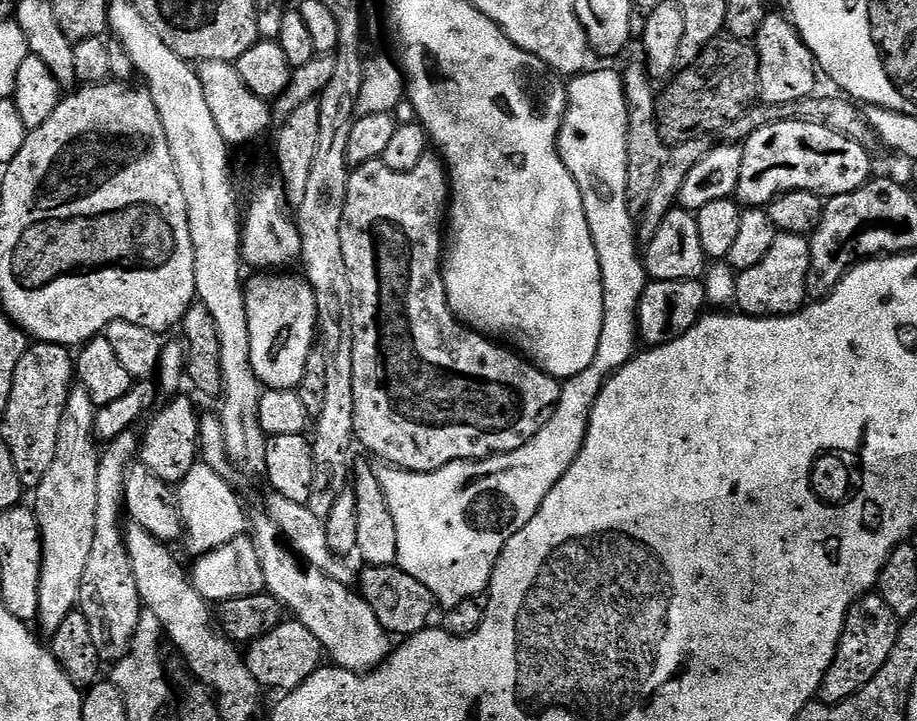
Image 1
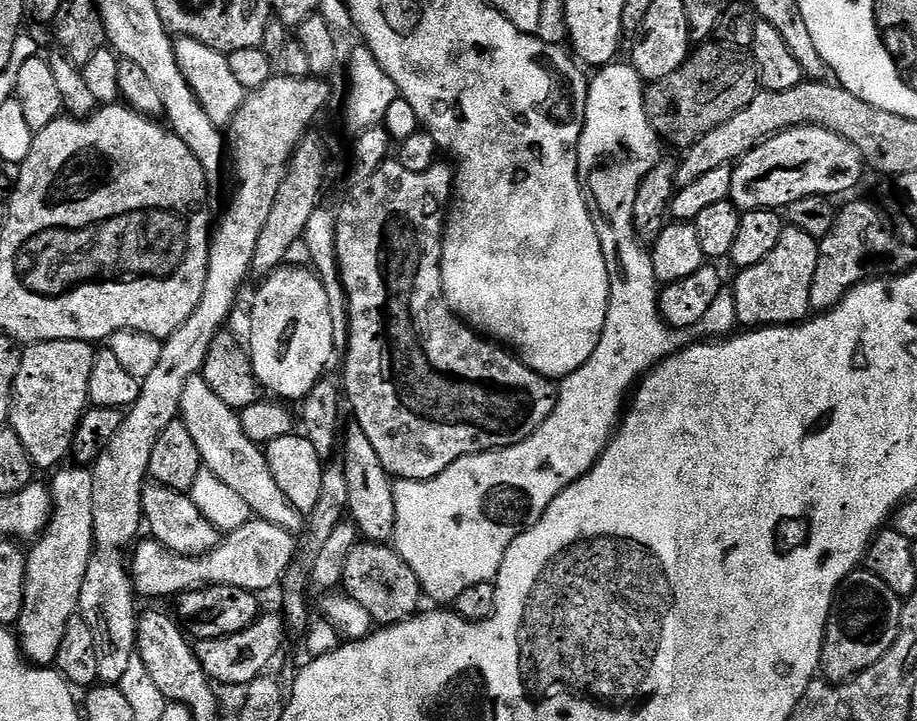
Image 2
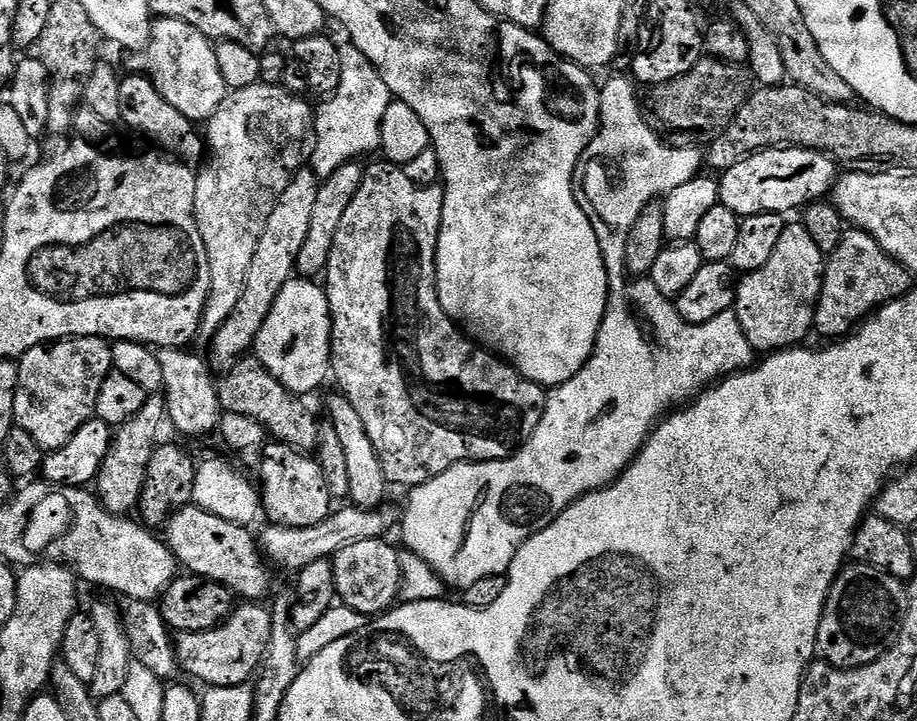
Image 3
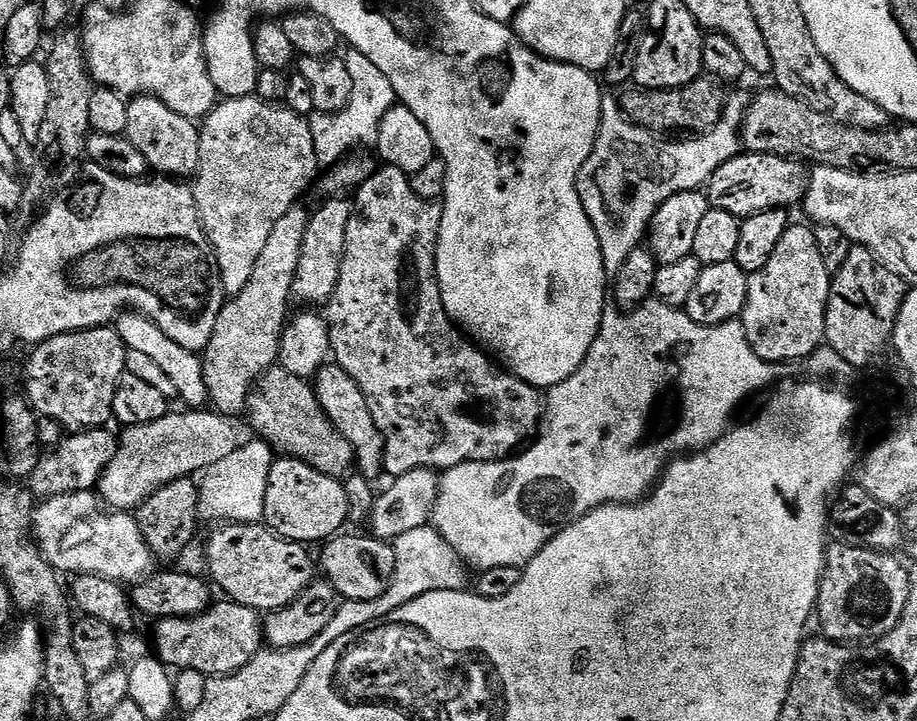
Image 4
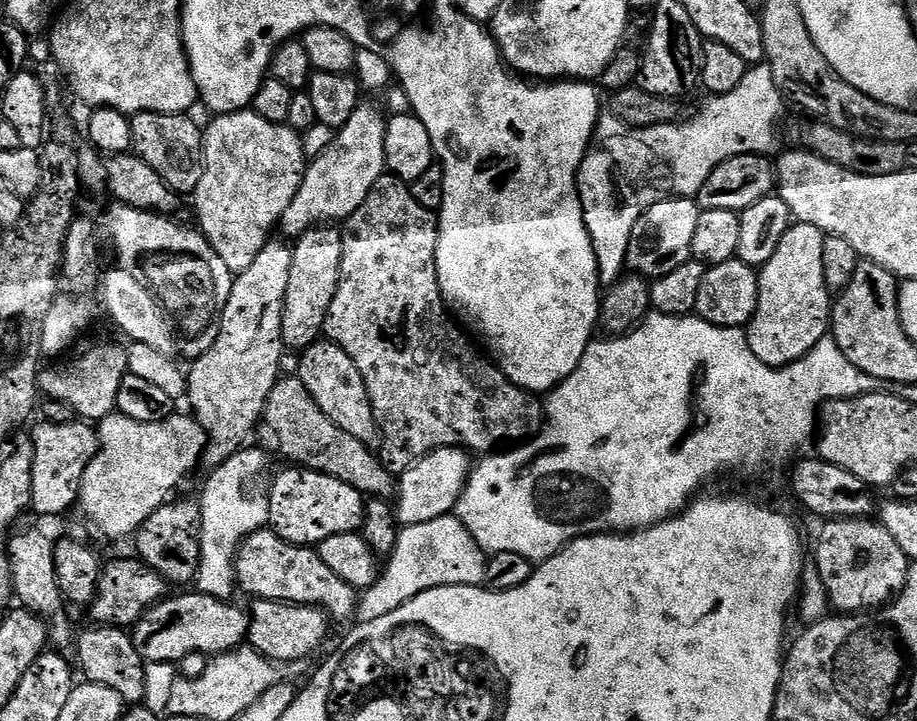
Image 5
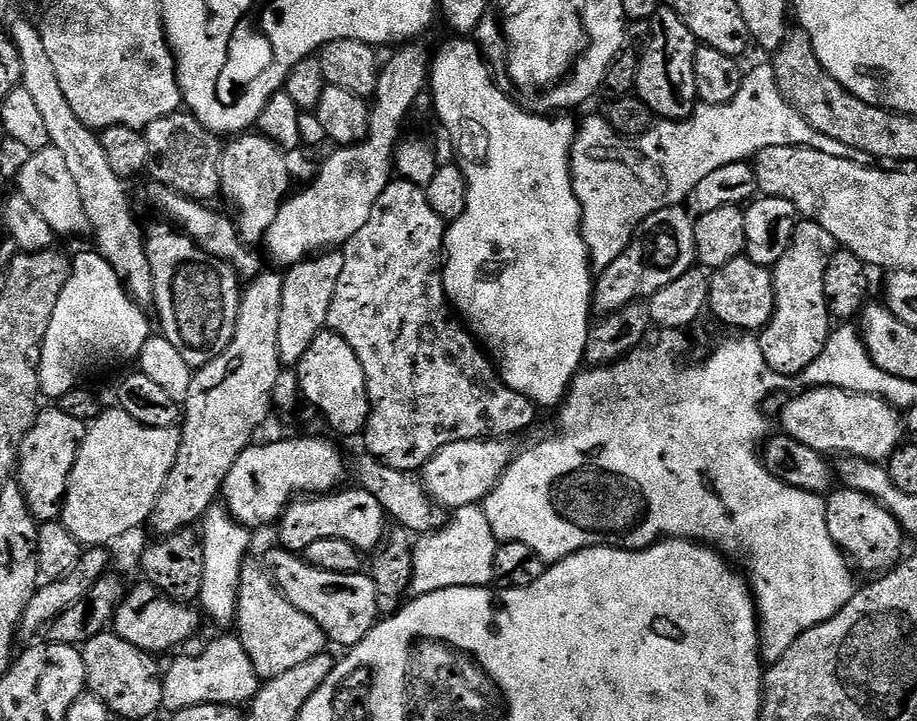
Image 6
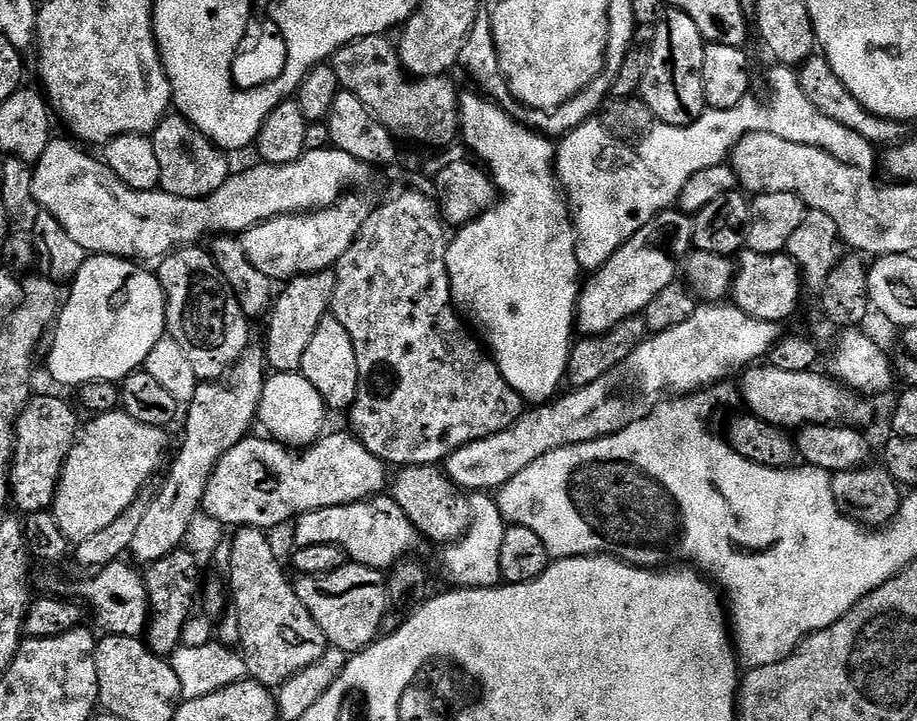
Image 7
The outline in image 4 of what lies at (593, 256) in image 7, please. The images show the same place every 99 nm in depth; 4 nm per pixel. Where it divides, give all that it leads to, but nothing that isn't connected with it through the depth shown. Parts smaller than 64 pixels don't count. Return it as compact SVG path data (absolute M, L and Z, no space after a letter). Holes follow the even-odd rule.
M736 92L724 101L724 111L719 122L703 133L684 138L681 144L667 144L667 139L657 138L653 133L628 121L628 117L620 111L615 99L605 99L600 113L600 135L596 137L596 145L592 147L590 158L580 167L576 176L576 189L580 195L582 206L598 234L599 248L602 252L604 275L613 280L620 266L630 252L641 245L645 239L648 223L658 206L666 198L679 192L694 192L703 189L709 178L718 170L720 164L730 162L741 155L742 141L740 127L744 125L744 112L750 103L749 93Z

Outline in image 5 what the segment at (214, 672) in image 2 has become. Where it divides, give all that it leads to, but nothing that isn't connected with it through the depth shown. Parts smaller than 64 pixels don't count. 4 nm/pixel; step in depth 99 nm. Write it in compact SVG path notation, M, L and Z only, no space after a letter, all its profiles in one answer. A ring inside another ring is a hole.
M188 590L185 596L169 595L155 604L131 629L130 635L138 654L148 664L175 665L188 654L202 654L209 658L233 652L248 639L249 613L228 600L219 600Z

